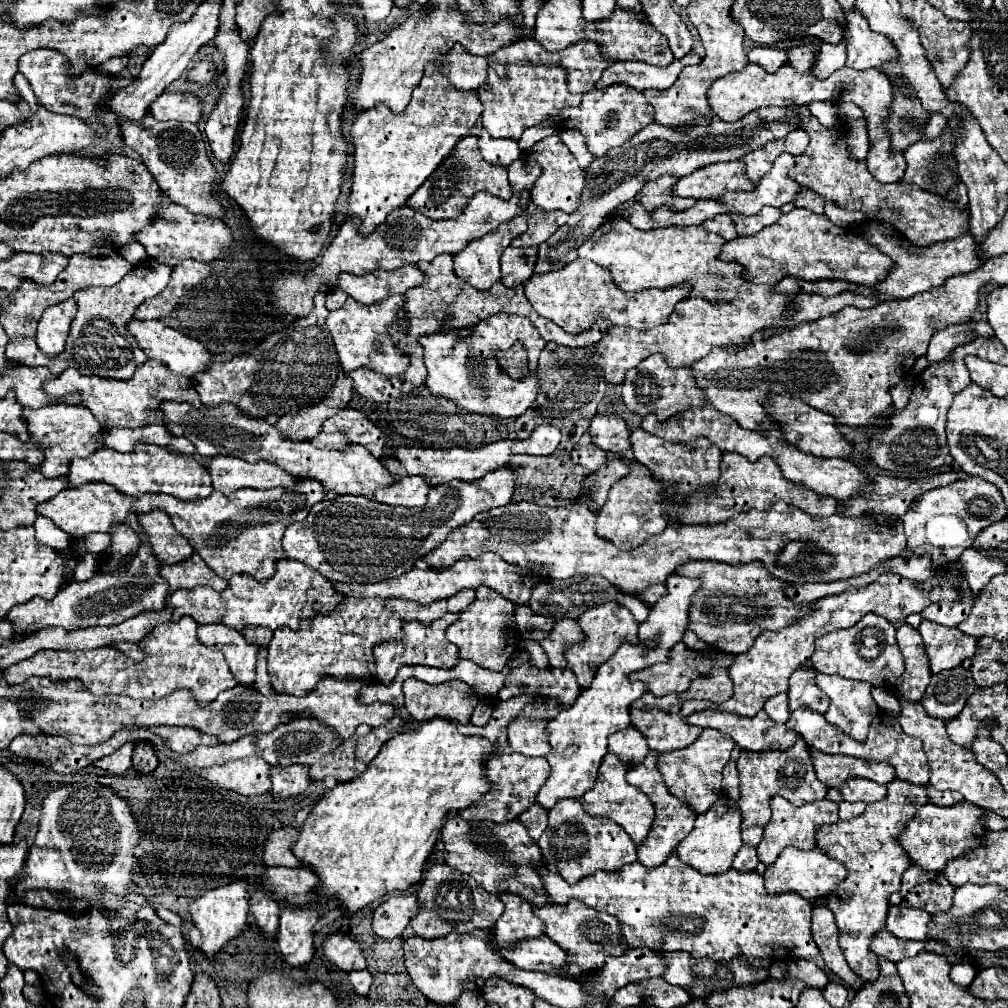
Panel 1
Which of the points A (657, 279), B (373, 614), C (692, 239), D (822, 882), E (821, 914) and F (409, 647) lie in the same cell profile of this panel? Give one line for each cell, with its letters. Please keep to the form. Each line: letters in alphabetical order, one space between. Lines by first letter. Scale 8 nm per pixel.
A C
B
D
E
F

